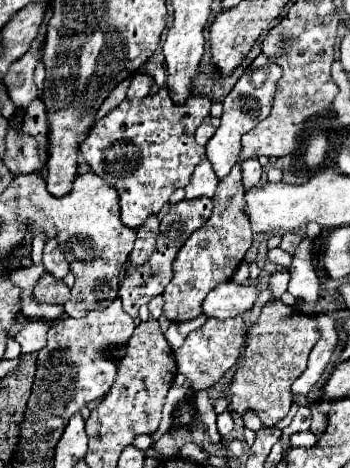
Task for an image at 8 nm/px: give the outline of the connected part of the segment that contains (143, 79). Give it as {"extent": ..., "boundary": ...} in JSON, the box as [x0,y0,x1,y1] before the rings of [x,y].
{"extent":[128,73,152,97],"boundary":[[[136,73],[132,77],[132,83],[128,87],[128,97],[146,97],[148,91],[150,91],[150,85],[152,85],[152,77],[148,75],[142,75],[142,73]]]}

